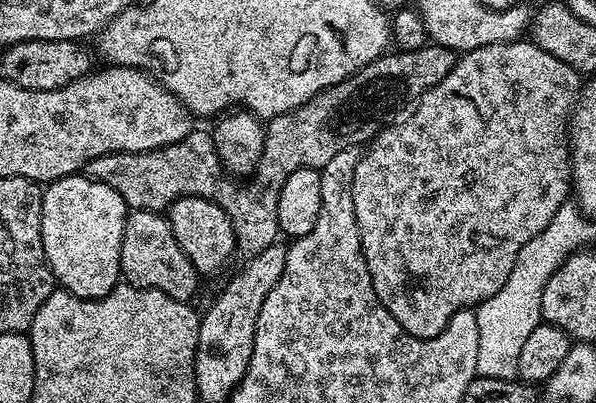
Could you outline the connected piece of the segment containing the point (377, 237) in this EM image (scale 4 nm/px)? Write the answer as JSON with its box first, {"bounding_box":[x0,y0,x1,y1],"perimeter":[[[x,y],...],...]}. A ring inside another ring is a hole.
{"bounding_box":[352,39,580,335],"perimeter":[[[529,39],[492,43],[488,47],[461,54],[455,60],[452,71],[418,100],[405,114],[407,117],[403,121],[398,119],[387,125],[362,149],[362,158],[360,163],[356,163],[356,171],[352,175],[352,207],[360,227],[362,254],[380,303],[390,312],[392,319],[396,319],[396,323],[408,331],[408,335],[440,335],[456,311],[477,307],[496,295],[496,291],[508,283],[508,275],[512,275],[512,267],[528,239],[542,233],[544,227],[552,223],[556,211],[560,211],[572,193],[568,126],[570,114],[574,112],[579,96],[580,75],[568,63],[556,59],[556,55],[548,55],[548,51],[536,47]]]}

